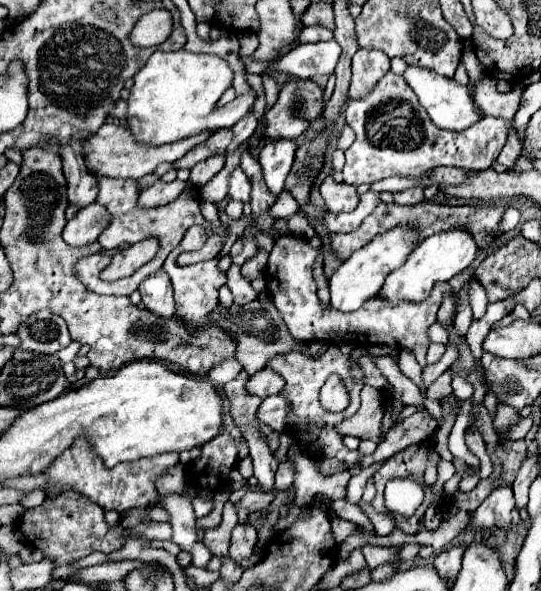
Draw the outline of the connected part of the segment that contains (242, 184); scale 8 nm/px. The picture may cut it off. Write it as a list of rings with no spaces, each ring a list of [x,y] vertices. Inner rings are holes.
[[[234,168],[230,172],[230,198],[234,200],[242,200],[242,202],[250,202],[250,192],[252,192],[252,184],[248,180],[248,176],[242,172],[242,168]]]

